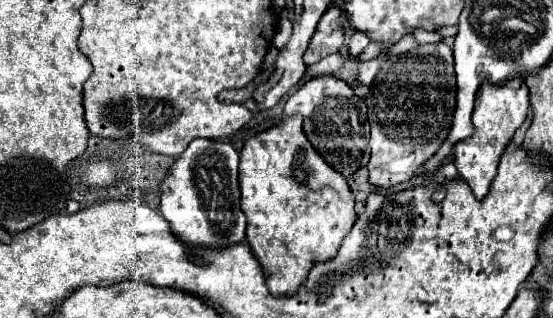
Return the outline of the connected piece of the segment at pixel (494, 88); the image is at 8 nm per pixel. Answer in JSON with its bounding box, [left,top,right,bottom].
[455,81,529,201]

